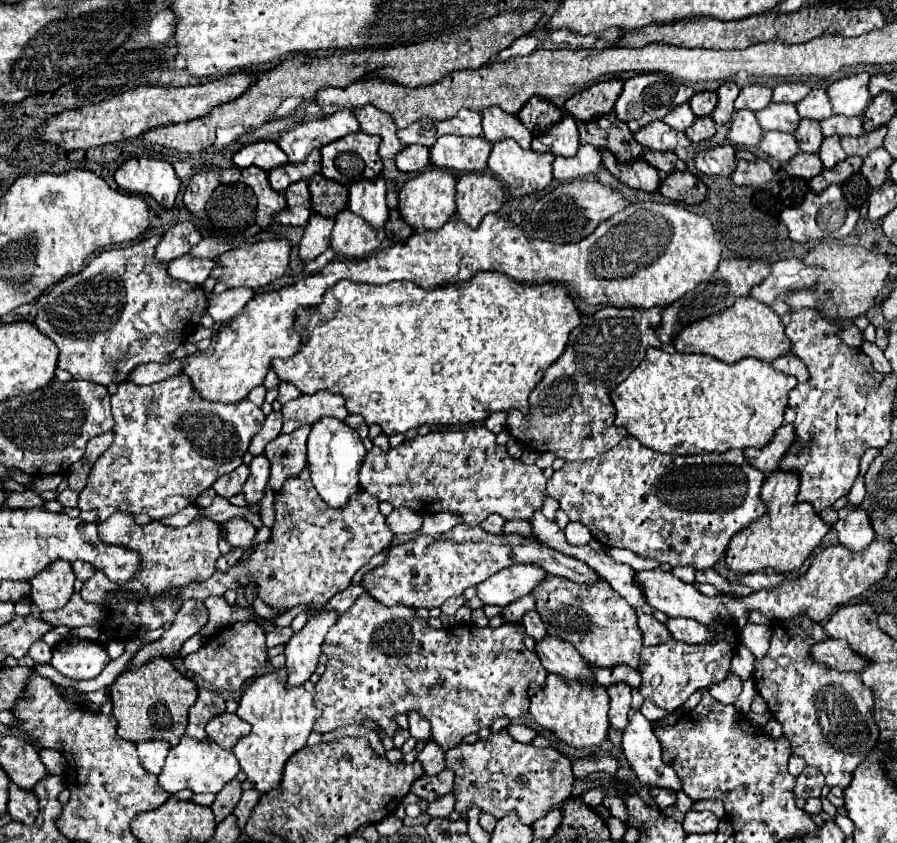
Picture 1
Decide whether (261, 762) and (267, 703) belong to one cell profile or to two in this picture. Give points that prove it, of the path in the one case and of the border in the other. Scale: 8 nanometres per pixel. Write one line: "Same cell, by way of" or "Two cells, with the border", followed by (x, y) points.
Same cell, by way of (264, 726)

